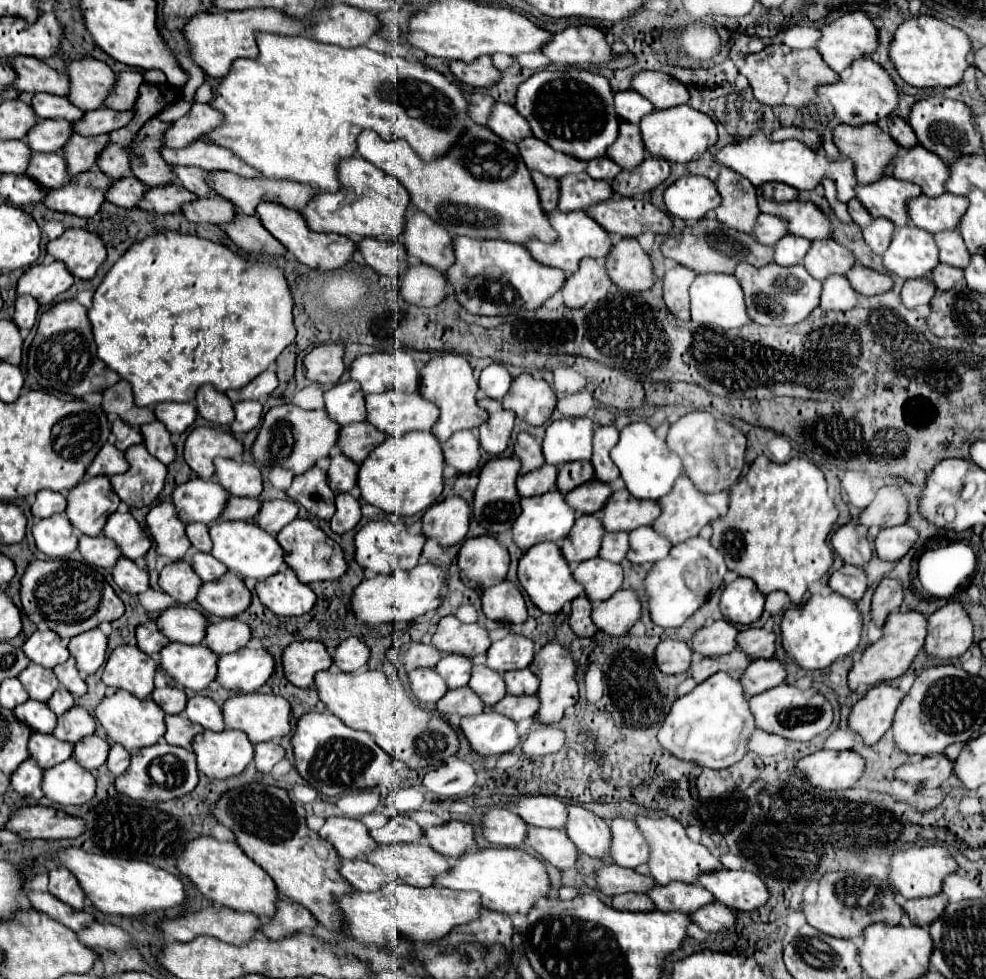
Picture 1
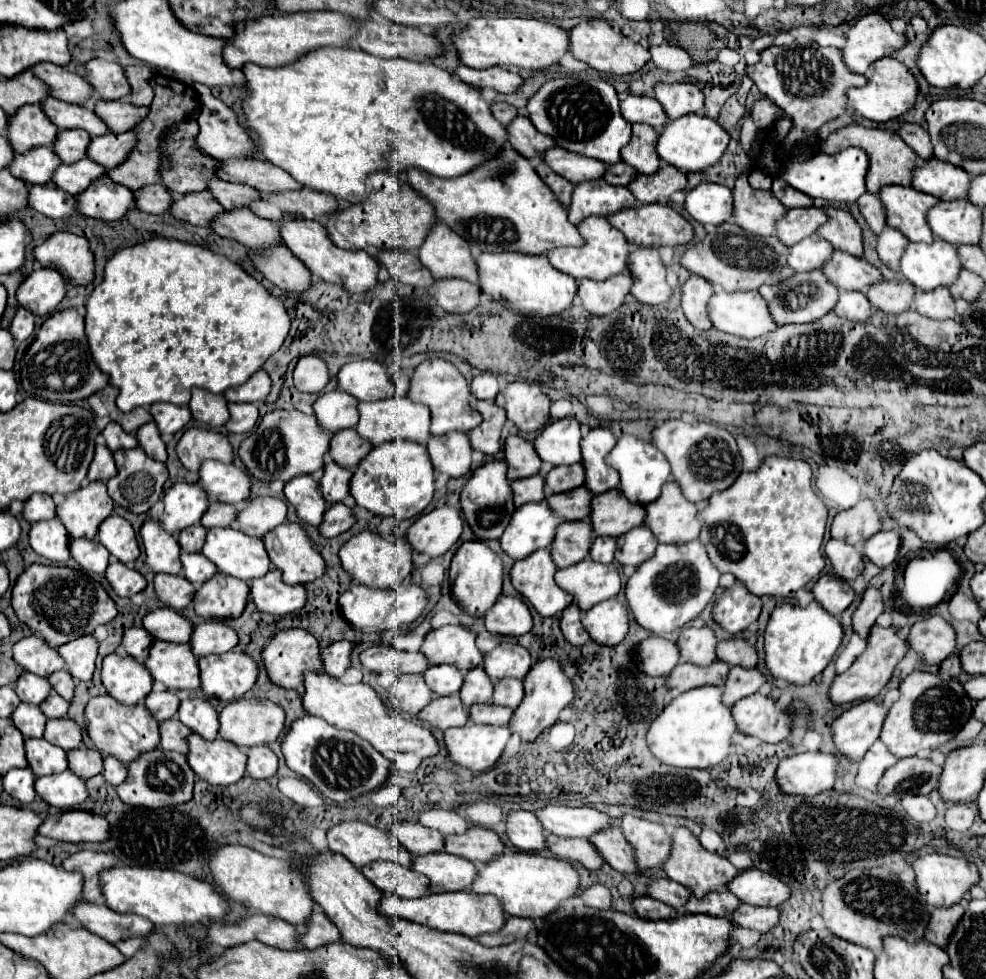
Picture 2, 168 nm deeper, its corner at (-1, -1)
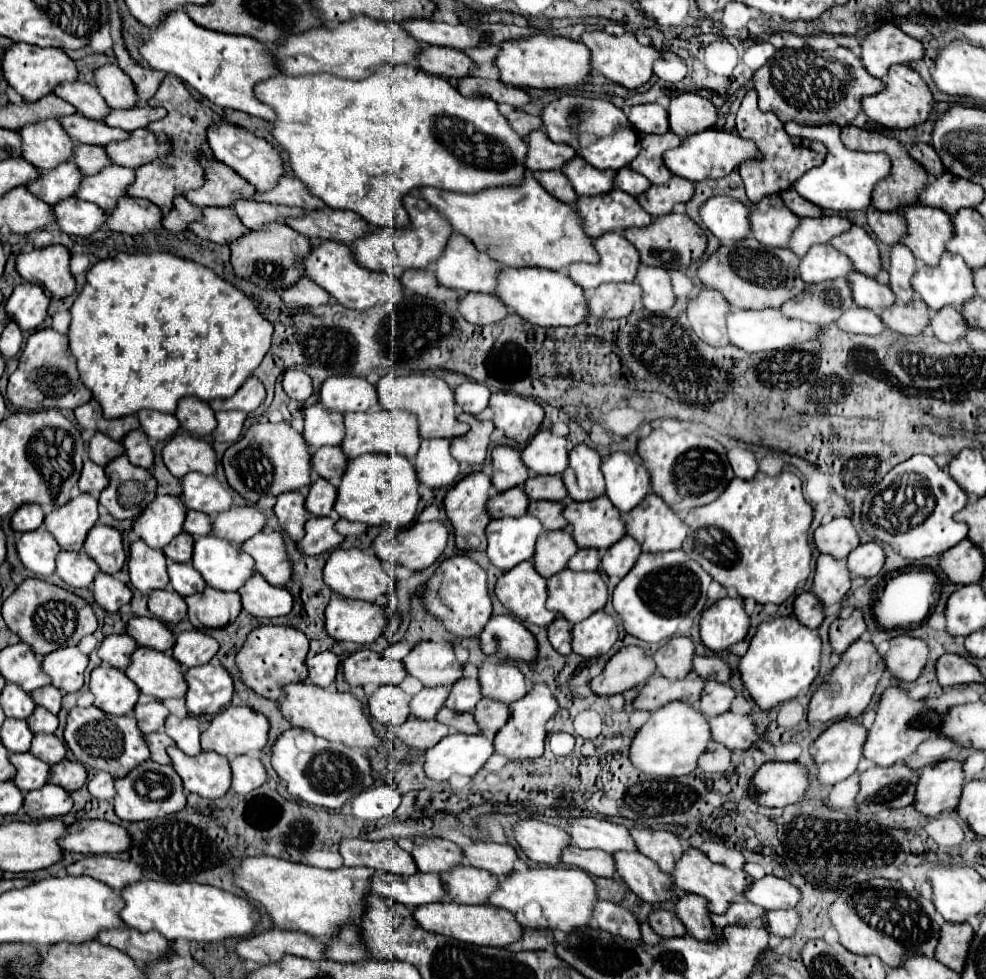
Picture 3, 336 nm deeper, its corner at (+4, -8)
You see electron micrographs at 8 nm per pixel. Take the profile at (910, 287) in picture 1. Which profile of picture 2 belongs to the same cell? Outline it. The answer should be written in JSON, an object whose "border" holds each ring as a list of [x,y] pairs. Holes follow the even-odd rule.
{"border":[[[936,288],[932,292],[918,290],[914,296],[914,310],[932,320],[952,320],[956,316],[954,298],[948,288]]]}

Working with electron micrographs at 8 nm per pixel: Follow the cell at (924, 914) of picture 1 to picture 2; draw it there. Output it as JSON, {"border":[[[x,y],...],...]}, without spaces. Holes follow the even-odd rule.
{"border":[[[960,904],[950,908],[934,908],[924,938],[930,944],[944,948],[944,944],[948,944],[948,936],[952,936],[952,928],[956,928],[956,924],[960,922],[960,916],[964,916],[964,908]]]}

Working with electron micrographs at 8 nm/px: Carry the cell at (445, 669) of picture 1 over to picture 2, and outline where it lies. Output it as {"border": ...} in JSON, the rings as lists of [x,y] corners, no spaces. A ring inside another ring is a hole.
{"border":[[[442,664],[442,666],[430,666],[424,672],[424,680],[426,680],[428,688],[432,688],[432,694],[436,694],[436,698],[440,698],[440,696],[456,694],[462,688],[464,674],[454,666]]]}

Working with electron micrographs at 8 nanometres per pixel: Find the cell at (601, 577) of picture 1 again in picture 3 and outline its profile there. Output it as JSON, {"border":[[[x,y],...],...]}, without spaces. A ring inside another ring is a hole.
{"border":[[[563,569],[559,575],[553,575],[547,579],[547,589],[549,589],[549,599],[547,599],[547,607],[561,613],[571,625],[587,619],[589,615],[593,615],[595,611],[603,609],[609,593],[607,593],[607,585],[601,577],[599,571],[587,573],[587,571],[571,571],[571,569]]]}

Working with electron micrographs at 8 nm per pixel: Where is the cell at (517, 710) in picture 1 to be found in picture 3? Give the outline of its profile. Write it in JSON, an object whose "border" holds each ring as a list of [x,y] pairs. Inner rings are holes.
{"border":[[[443,707],[437,713],[437,719],[441,719],[441,723],[447,723],[451,727],[451,731],[463,731],[463,733],[481,733],[481,727],[477,725],[473,713],[457,713],[451,711],[447,707]]]}

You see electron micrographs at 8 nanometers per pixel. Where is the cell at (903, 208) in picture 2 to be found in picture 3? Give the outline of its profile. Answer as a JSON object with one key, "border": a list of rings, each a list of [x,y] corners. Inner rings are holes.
{"border":[[[903,205],[899,211],[907,221],[907,233],[901,243],[911,249],[915,259],[927,265],[939,263],[939,255],[945,253],[945,243],[951,237],[949,215],[927,205]]]}

